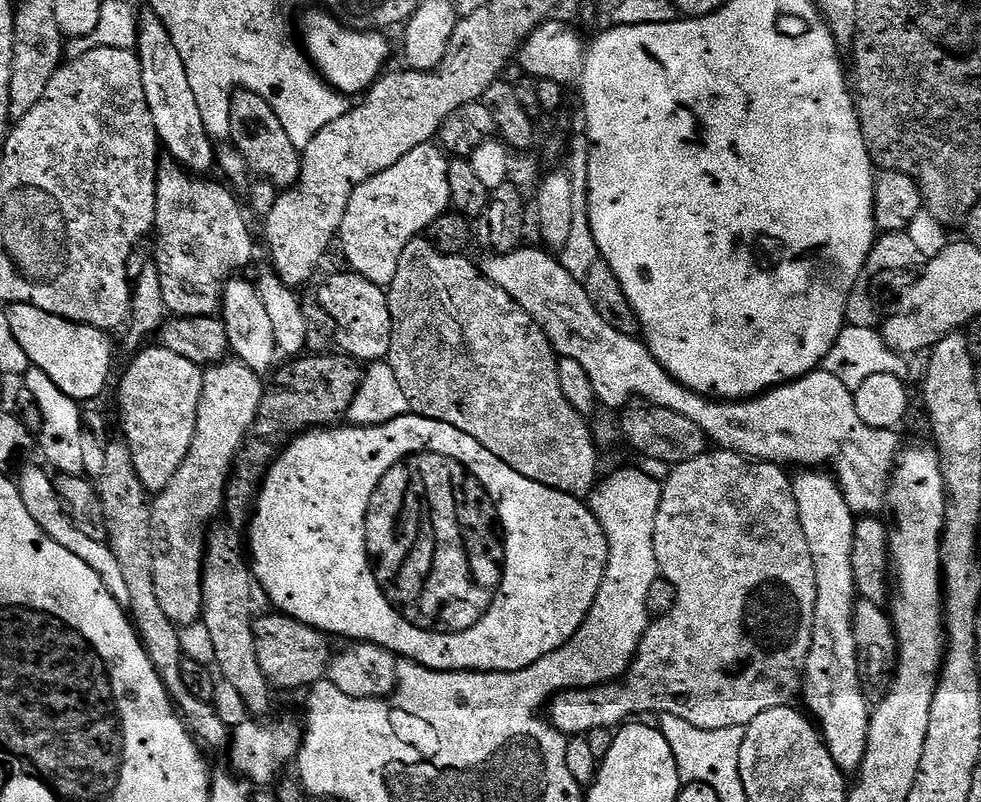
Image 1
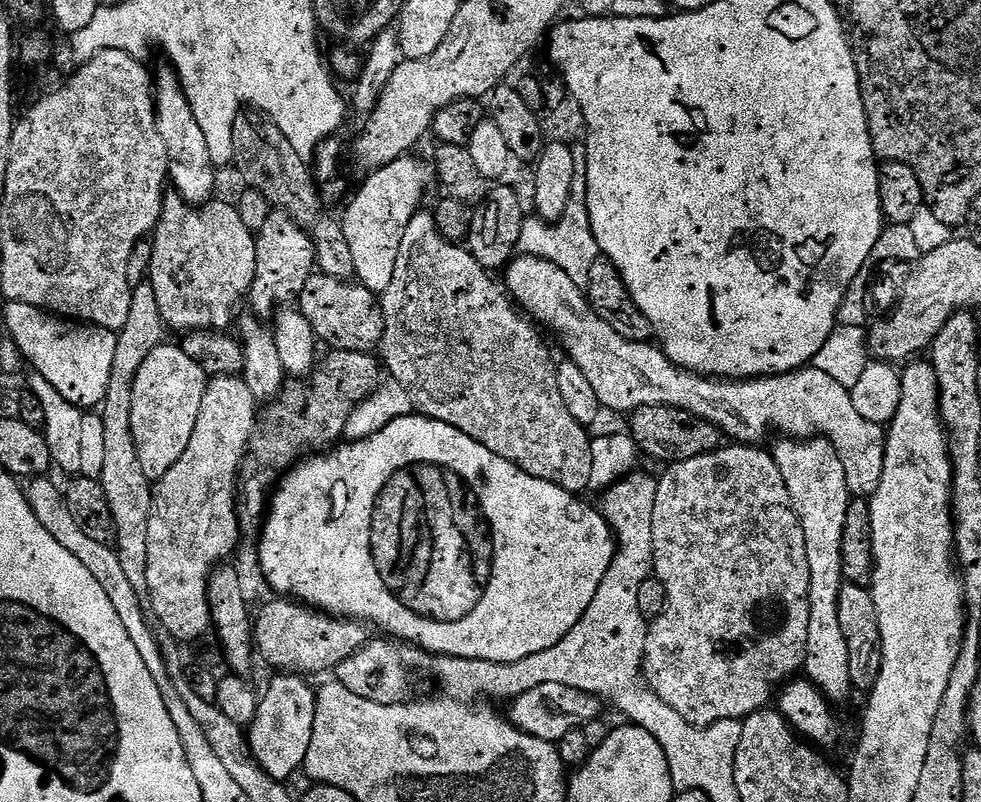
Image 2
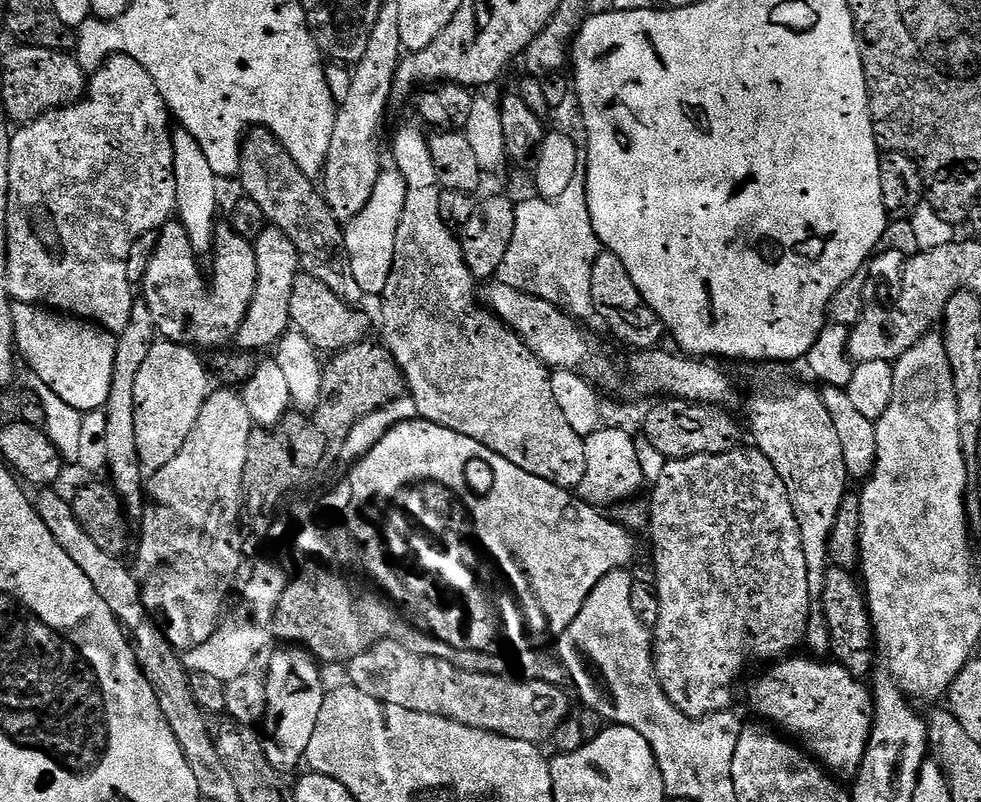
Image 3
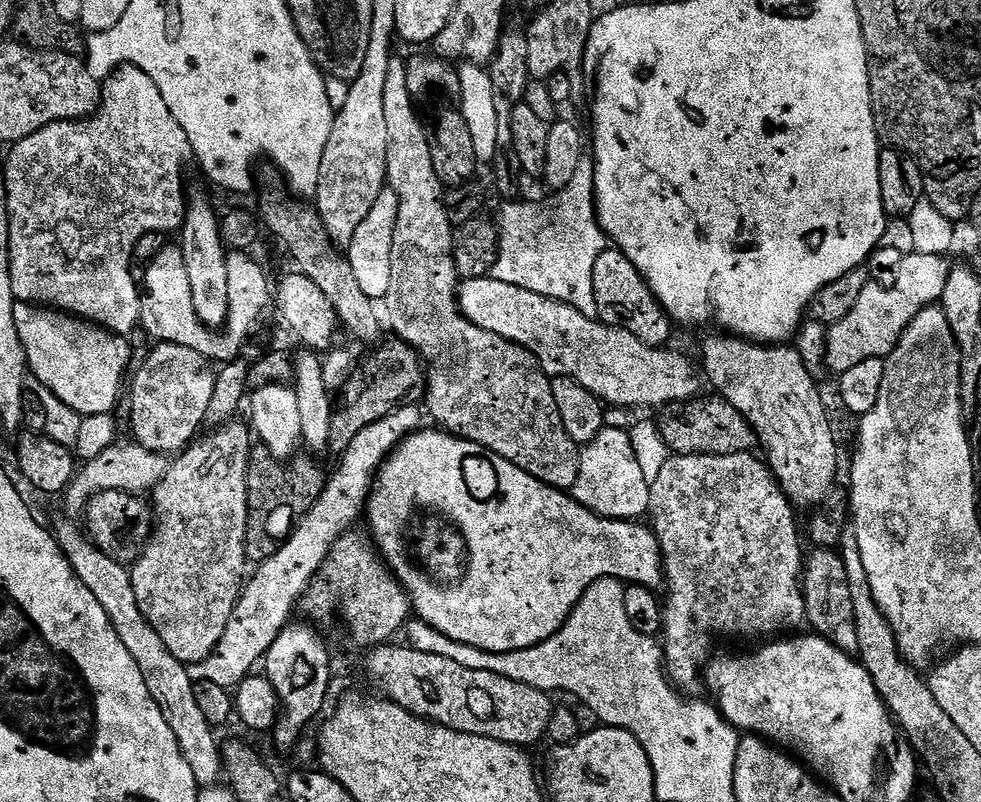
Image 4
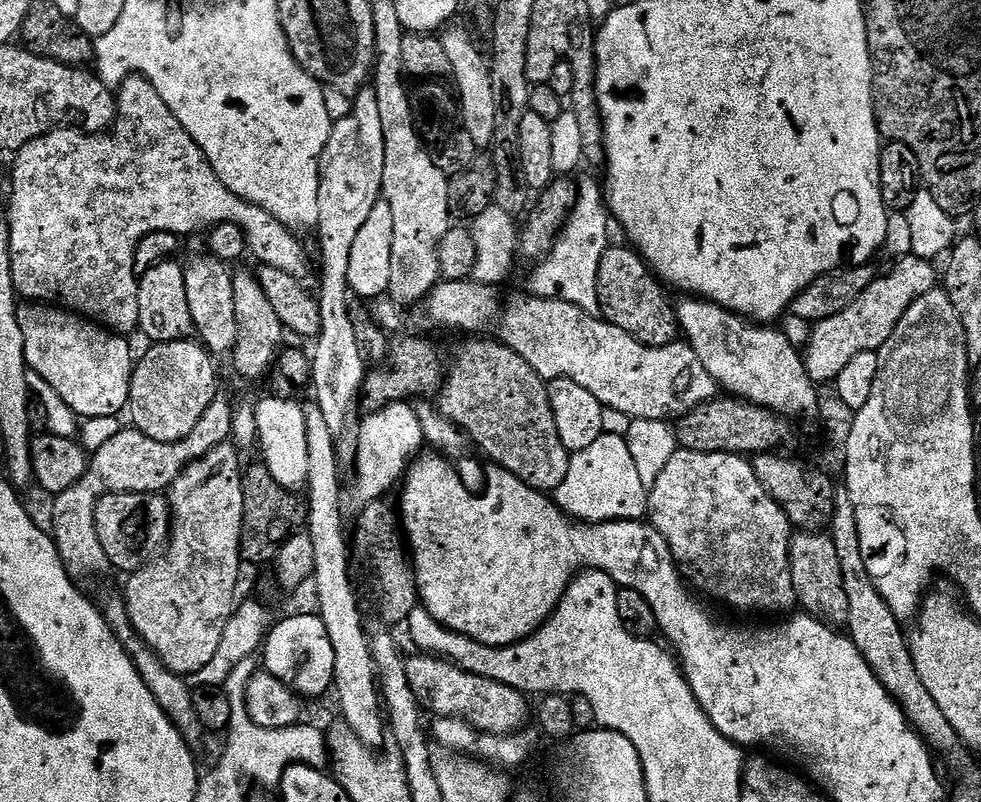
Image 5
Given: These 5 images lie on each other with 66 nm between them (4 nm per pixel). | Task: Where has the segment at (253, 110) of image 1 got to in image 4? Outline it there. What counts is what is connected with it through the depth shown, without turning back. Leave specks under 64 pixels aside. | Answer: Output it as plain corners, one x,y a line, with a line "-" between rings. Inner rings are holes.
261,167
258,172
259,187
260,184
264,187
264,193
260,196
260,208
258,207
263,227
267,231
269,228
288,247
288,252
296,263
293,265
298,271
306,278
310,278
310,282
314,282
314,286
318,286
318,290
322,290
326,298
330,298
330,306
334,306
336,319
342,325
343,331
345,328
360,344
379,345
382,340
380,337
382,320
381,317
380,320
376,317
377,305
370,298
366,298
366,294
358,286
358,281
354,278
354,270
350,270
347,255
337,248
330,234
326,234
326,226
315,207
303,199
289,195
285,191
286,181
280,175
279,168
267,167
264,169

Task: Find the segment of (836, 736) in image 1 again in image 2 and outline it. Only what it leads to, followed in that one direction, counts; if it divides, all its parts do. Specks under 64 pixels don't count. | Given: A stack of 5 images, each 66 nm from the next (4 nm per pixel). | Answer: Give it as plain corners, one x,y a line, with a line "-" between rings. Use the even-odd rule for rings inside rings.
791,438
777,439
777,444
770,448
774,462
778,466
778,470
782,470
782,479
786,481
786,490
790,490
790,498
792,499
792,508
798,514
798,522
802,526
802,538
806,538
806,562
810,562
810,635
806,638
806,658
804,659
803,675
811,680
829,701
844,700
848,696
848,691
852,688
852,672
854,673
854,662
848,653
846,646
846,636
842,634
842,625
838,622
838,594
844,587
846,581
842,574
842,530
846,530
846,514
848,513
848,505
850,503
850,493
848,491
848,483
846,482
846,466
842,466
842,458
838,454
838,450
828,440
823,438
813,438
810,440
794,440

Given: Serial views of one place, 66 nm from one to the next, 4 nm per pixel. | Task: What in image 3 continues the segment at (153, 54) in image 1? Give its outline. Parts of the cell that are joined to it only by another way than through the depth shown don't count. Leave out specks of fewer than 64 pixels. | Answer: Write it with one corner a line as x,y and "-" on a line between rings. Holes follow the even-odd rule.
177,127
172,133
174,146
174,186
176,187
176,216
190,238
190,246
194,246
197,257
211,253
216,247
216,207
220,204
221,181
210,170
210,162
206,154
202,154
202,146
183,127

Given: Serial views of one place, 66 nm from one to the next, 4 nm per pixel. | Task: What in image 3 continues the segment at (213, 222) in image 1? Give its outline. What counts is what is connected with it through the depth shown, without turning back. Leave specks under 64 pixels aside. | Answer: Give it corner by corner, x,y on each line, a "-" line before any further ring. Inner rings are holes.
169,222
164,225
163,228
159,229
160,241
157,244
157,249
154,250
153,260
150,262
150,266
146,269
144,281
142,283
142,291
144,290
144,296
142,296
143,303
150,306
150,312
154,314
154,326
156,327
157,333
163,339
174,342
175,344
187,344
190,348
197,350
205,350
204,348
212,348
211,350
224,350
228,347
227,344
231,345
235,341
238,330
242,326
242,322
246,318
246,310
250,310
250,302
254,298
254,288
258,282
258,262
256,261
256,249
253,241
242,238
238,235
231,226
220,226
216,229
216,247
214,249
214,257
216,261
212,264
212,292
208,289
208,284
204,281
204,276
200,273
198,263
198,257
194,246
190,246
190,238
186,234
186,230
183,225
179,222

